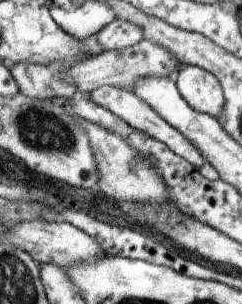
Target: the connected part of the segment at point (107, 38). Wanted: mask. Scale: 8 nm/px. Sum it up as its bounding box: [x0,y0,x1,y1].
[96,18,143,52]

